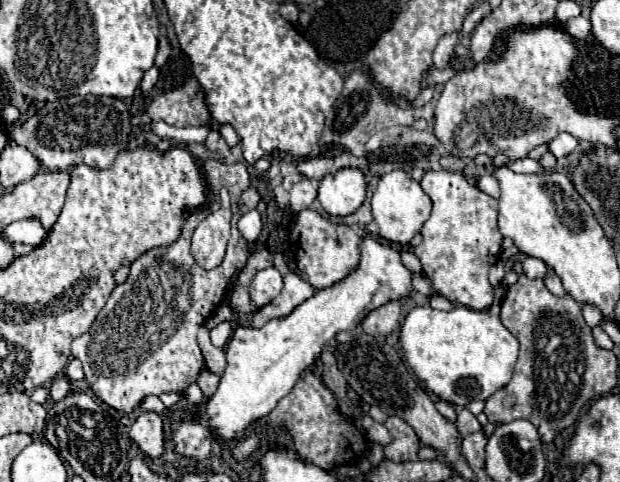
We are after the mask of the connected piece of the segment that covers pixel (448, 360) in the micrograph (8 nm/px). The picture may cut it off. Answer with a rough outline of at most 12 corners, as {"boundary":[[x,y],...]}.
{"boundary":[[505,286],[487,310],[413,308],[401,346],[441,400],[467,406],[507,386],[519,340]]}

